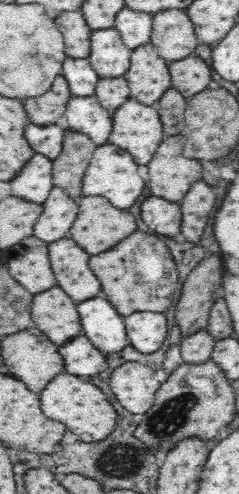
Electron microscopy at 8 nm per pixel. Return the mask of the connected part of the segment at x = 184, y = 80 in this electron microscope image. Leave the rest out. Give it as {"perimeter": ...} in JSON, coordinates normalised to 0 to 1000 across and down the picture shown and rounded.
{"perimeter":[[[766,117],[749,126],[732,123],[703,134],[724,158],[724,174],[774,194],[816,194],[824,186],[858,182],[874,174],[874,166],[891,162],[883,154],[883,138],[849,126],[849,117]]]}

